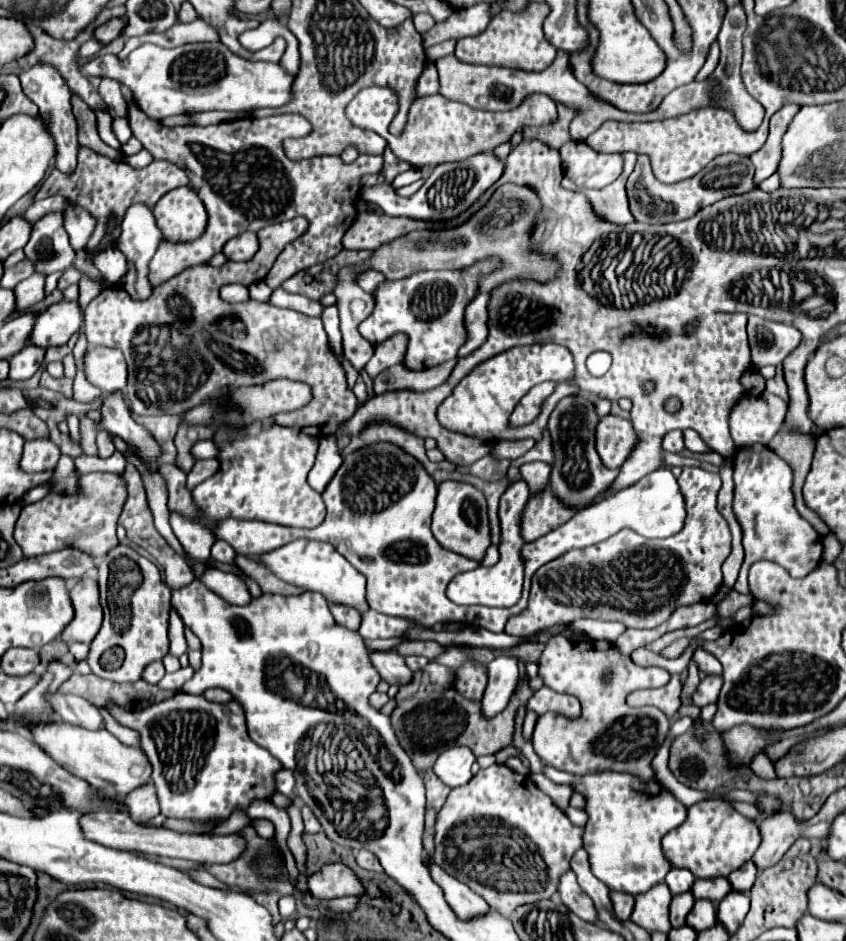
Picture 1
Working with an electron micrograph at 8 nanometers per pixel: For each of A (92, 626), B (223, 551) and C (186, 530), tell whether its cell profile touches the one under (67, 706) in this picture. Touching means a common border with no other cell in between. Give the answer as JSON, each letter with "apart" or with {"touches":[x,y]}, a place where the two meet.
{"A":"apart","B":"apart","C":"apart"}

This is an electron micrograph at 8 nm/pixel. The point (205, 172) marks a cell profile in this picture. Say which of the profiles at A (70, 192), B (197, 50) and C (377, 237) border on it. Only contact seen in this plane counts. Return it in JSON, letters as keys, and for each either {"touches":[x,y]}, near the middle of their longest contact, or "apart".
{"A":{"touches":[176,165]},"B":{"touches":[145,113]},"C":{"touches":[346,231]}}

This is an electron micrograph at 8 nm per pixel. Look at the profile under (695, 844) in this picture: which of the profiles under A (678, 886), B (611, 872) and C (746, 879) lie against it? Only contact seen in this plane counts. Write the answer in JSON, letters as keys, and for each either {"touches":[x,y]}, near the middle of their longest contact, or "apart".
{"A":{"touches":[686,868]},"B":{"touches":[667,833]},"C":{"touches":[739,867]}}

